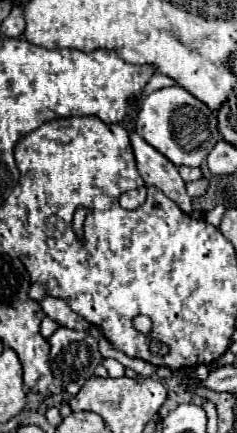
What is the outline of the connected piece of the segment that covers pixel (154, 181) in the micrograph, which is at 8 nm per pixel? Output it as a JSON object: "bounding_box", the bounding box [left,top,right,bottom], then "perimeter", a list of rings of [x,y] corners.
{"bounding_box":[129,130,193,214],"perimeter":[[[135,130],[129,132],[133,154],[137,160],[137,170],[147,186],[159,188],[167,198],[171,198],[185,214],[193,214],[191,198],[185,190],[185,182],[177,168],[153,146],[149,146]]]}

